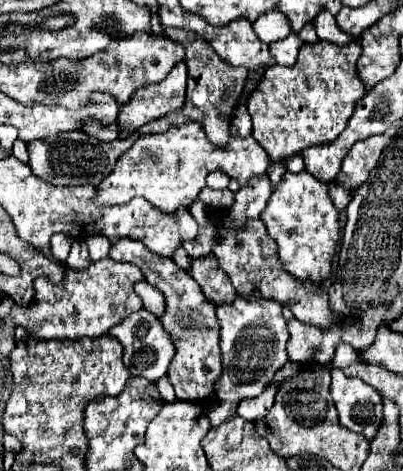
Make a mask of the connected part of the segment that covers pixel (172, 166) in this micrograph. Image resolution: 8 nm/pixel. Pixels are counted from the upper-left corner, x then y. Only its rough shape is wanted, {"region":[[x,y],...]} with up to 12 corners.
{"region":[[199,123],[141,135],[93,203],[189,207],[221,169],[265,173],[253,137],[219,149]]}

